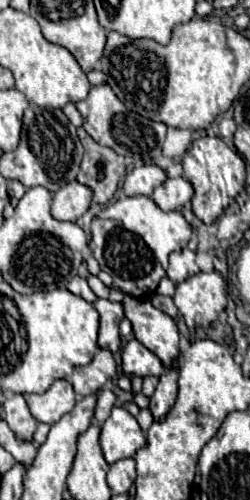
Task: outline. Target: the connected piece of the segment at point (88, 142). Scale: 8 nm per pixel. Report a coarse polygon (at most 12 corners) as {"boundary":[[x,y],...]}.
{"boundary":[[82,127],[78,181],[108,203],[126,173],[124,157],[98,145]]}

